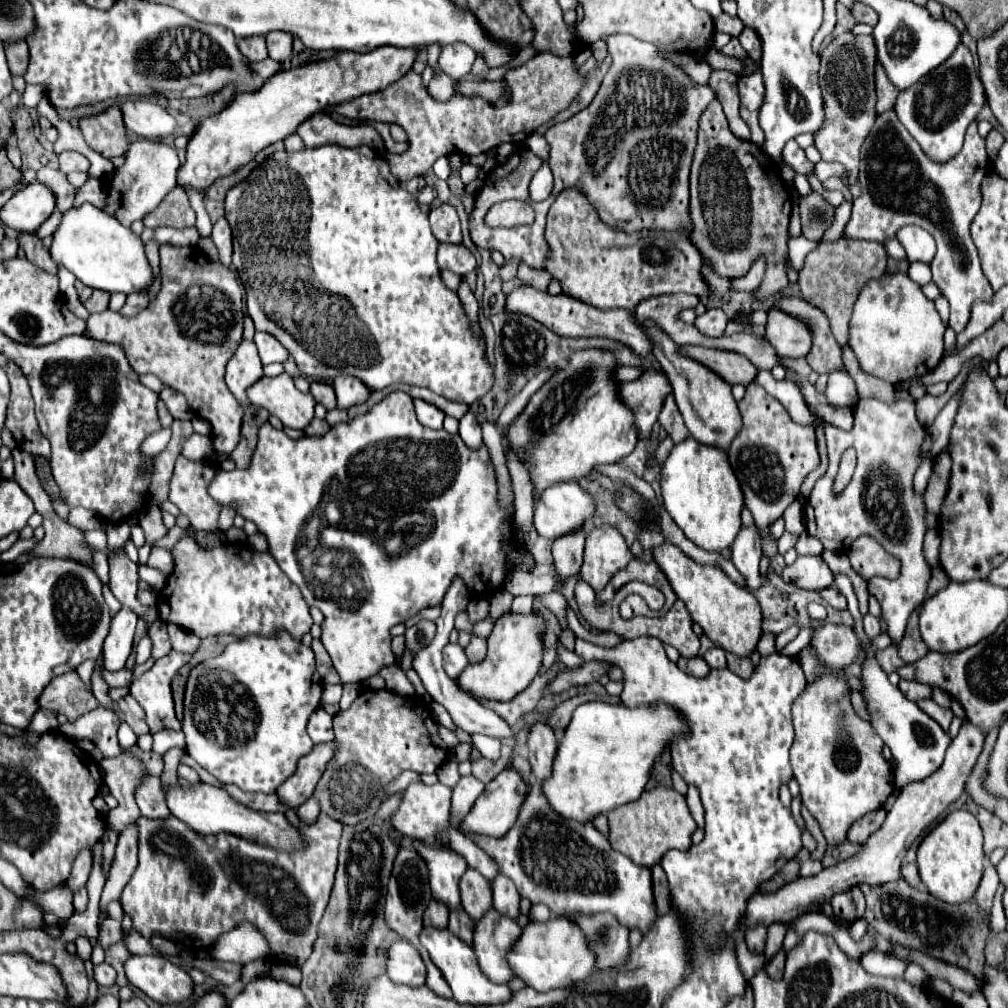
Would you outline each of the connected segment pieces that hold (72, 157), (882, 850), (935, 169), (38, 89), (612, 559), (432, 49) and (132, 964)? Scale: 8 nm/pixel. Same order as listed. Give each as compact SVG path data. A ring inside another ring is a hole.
M64 151L64 153L60 153L60 155L58 155L58 163L60 163L60 171L66 173L66 175L72 173L72 171L82 171L82 173L86 173L88 167L90 167L88 159L86 159L84 155L76 153L76 151Z
M964 721L958 737L952 739L952 743L946 751L946 759L944 759L942 767L936 773L932 773L930 777L926 777L922 783L910 783L908 787L904 787L900 791L894 807L886 815L884 825L862 845L862 849L854 857L850 857L850 859L846 859L846 861L842 861L834 867L822 869L822 873L818 873L814 877L800 877L800 879L784 885L776 893L770 893L770 895L756 893L750 899L750 903L746 905L746 917L742 919L744 927L758 925L758 923L770 925L774 921L790 923L796 917L800 917L808 905L812 905L812 903L822 905L824 901L830 901L836 893L844 893L854 885L862 885L862 883L886 885L890 881L900 881L902 879L900 861L906 855L910 843L934 819L938 819L938 815L942 815L952 801L956 801L962 795L964 785L966 785L966 781L968 781L968 777L970 777L970 773L972 773L972 769L978 761L978 755L982 753L984 739L986 739L986 731L972 725L970 721Z
M894 109L878 113L876 123L862 145L860 157L860 189L862 197L852 205L850 223L844 229L844 237L866 239L886 243L904 225L920 225L928 229L938 245L938 253L932 261L934 283L942 295L950 301L948 327L954 333L962 333L974 301L988 301L994 291L982 273L976 245L970 237L970 223L980 209L980 183L988 173L988 155L984 139L978 135L976 121L970 123L960 153L946 163L936 163L920 151L918 143L898 121Z
M26 85L22 103L24 103L28 109L36 109L36 107L38 107L38 101L45 96L45 93L46 88L43 85Z
M610 525L596 527L586 537L584 563L578 577L587 582L594 593L600 593L608 581L632 561L632 553L618 529Z
M432 43L432 45L428 45L427 49L427 64L434 67L435 75L438 75L440 72L438 63L436 63L436 61L438 61L438 57L440 57L440 49L442 49L442 45L440 45L440 43Z
M130 955L124 963L130 985L162 1005L184 1003L192 995L192 979L182 967L150 955Z

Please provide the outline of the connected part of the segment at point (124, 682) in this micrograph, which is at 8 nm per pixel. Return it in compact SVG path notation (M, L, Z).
M102 669L102 677L106 679L106 683L110 687L128 687L130 681L132 681L132 671L122 669L122 671L118 671L118 675L110 675L110 671L106 673L106 669Z

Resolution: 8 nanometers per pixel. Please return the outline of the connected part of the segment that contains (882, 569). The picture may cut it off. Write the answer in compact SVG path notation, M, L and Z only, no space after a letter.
M870 537L856 539L850 549L846 551L852 569L864 579L872 577L886 577L896 579L900 575L900 563L896 557L888 555L882 545Z

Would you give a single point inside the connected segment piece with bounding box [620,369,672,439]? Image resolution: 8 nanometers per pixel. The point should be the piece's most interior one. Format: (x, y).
(645, 396)

